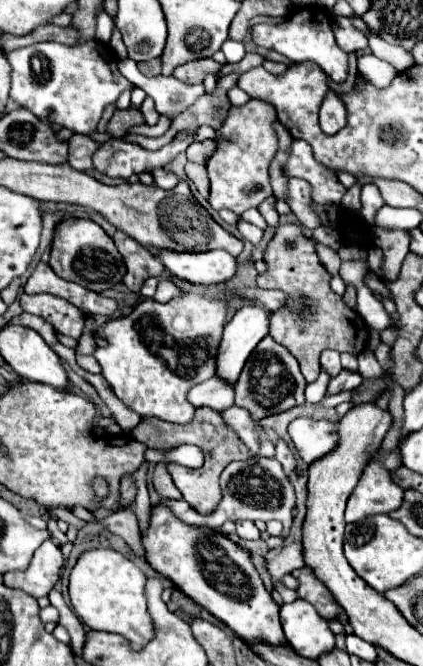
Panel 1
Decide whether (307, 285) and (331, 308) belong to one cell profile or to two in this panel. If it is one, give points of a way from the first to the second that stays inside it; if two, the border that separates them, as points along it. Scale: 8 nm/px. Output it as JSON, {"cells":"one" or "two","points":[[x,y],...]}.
{"cells":"one","points":[[317,295]]}

